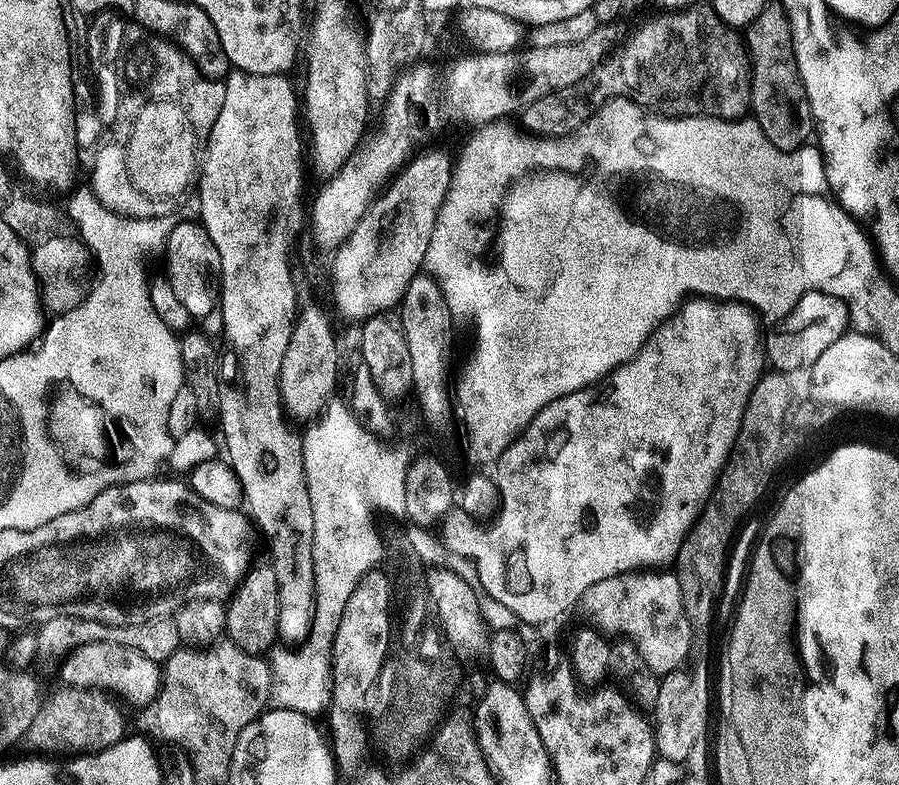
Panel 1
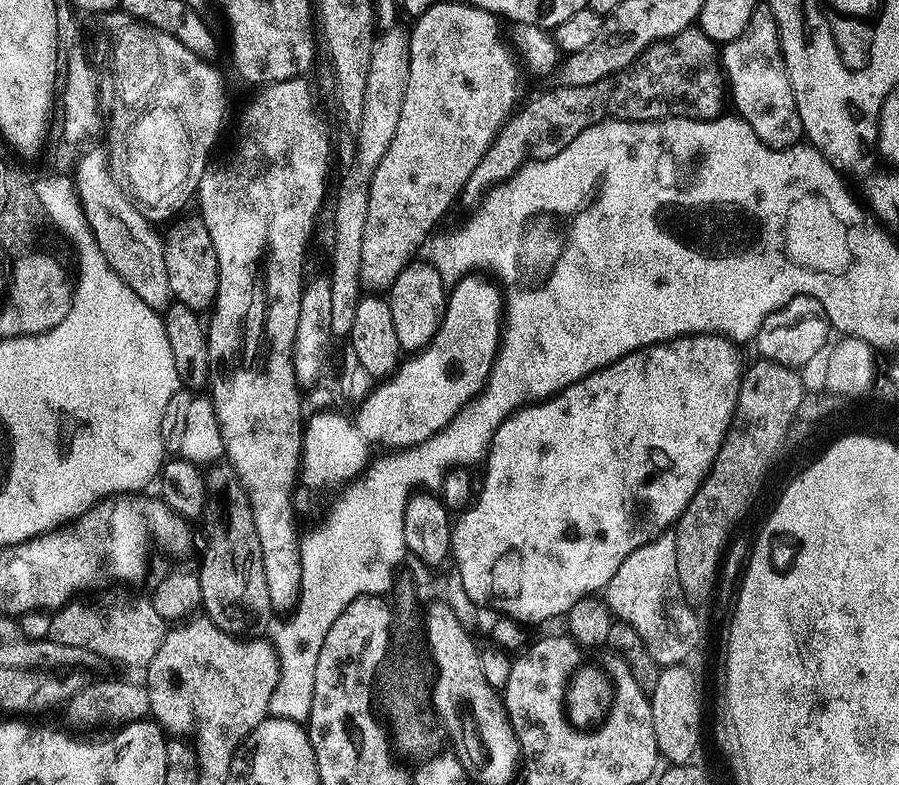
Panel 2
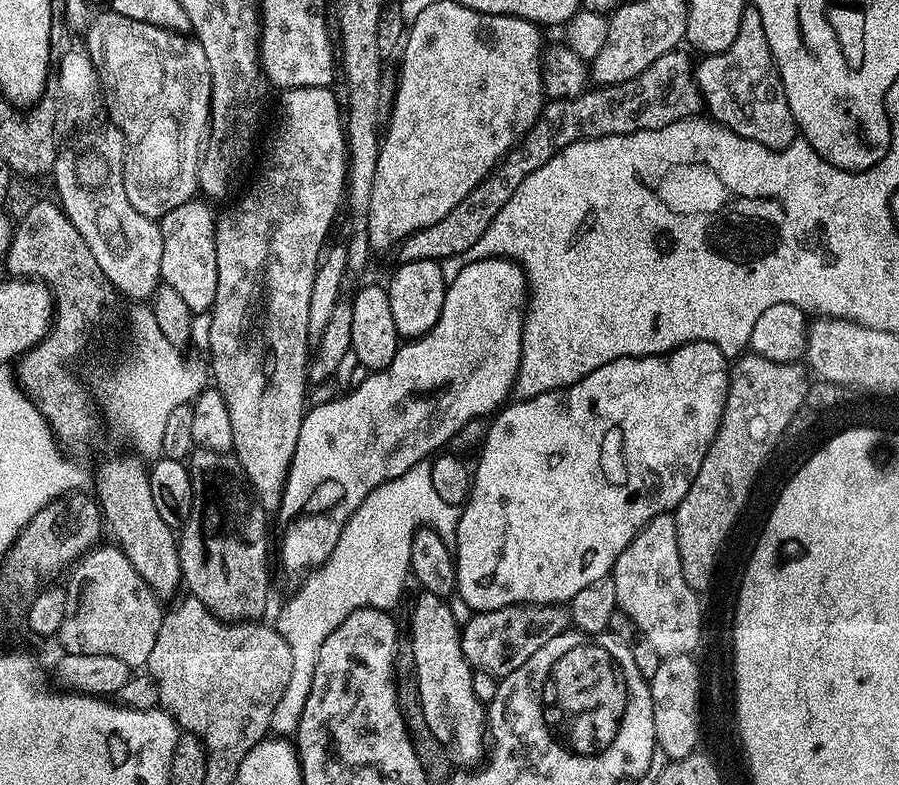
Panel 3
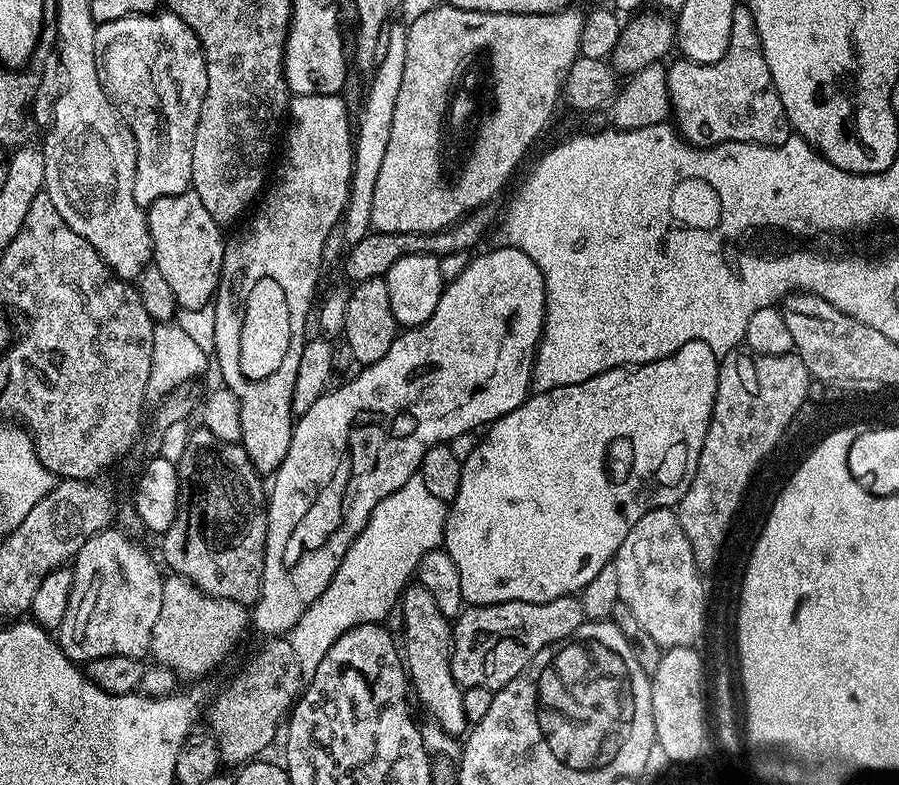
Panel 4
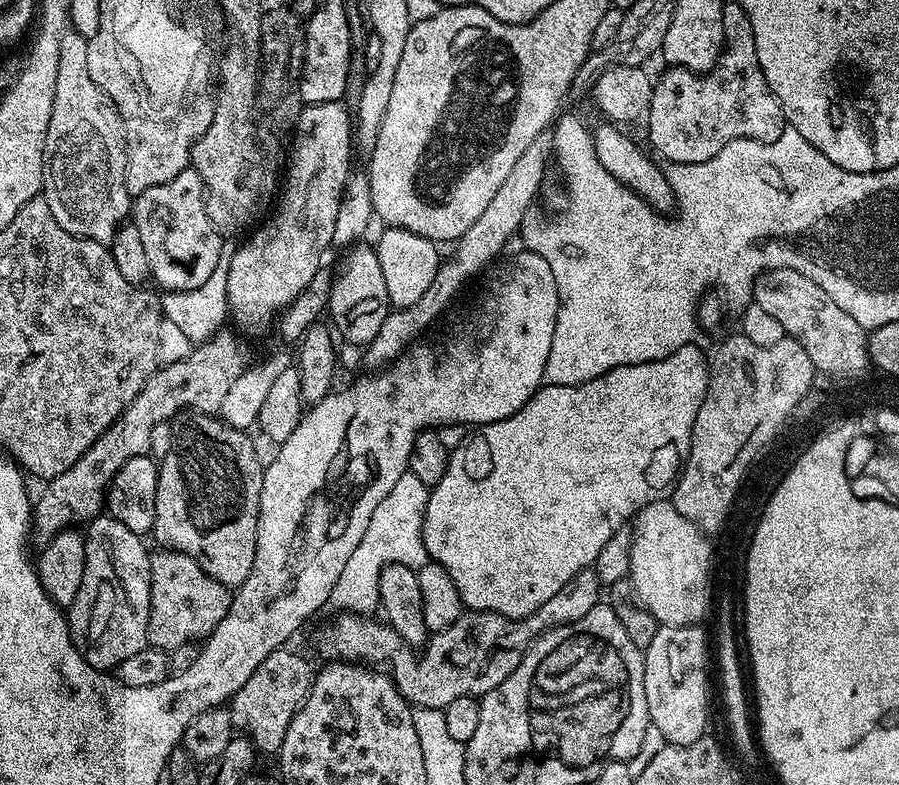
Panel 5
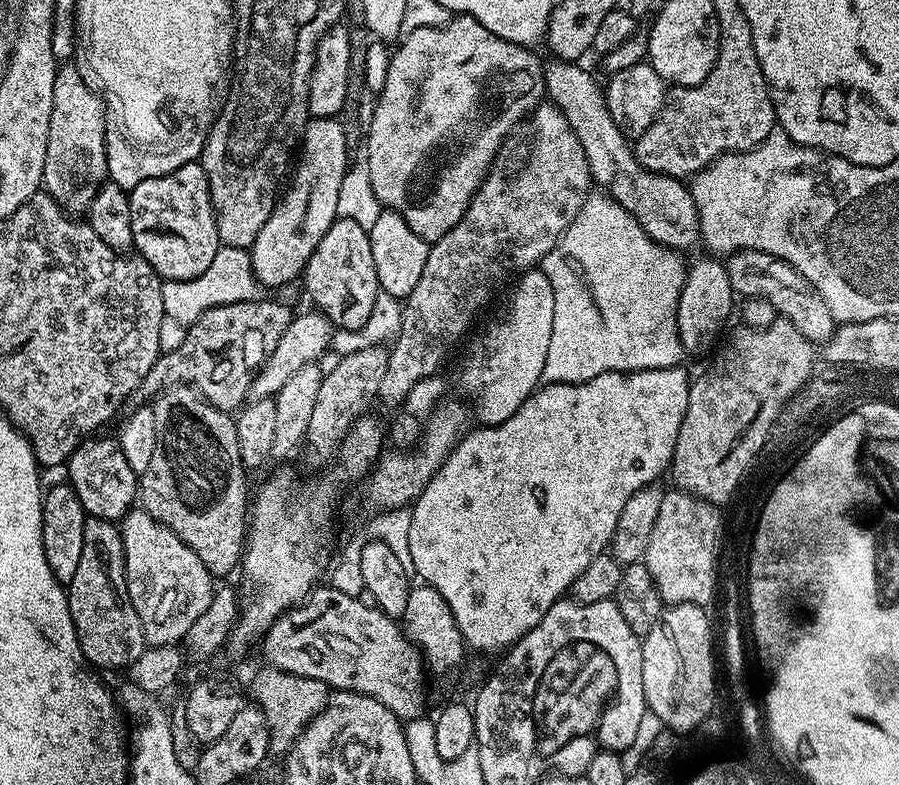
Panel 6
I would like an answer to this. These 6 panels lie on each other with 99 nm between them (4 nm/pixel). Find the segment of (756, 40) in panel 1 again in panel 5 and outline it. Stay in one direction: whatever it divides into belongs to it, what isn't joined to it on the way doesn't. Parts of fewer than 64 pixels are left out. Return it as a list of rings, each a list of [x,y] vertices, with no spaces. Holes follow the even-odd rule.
[[[725,3],[722,26],[724,50],[711,70],[697,74],[689,68],[668,66],[660,80],[658,76],[652,85],[646,113],[648,140],[652,143],[651,151],[668,164],[706,162],[714,158],[722,146],[735,140],[761,140],[769,144],[786,126],[782,106],[766,82],[762,66],[758,66],[754,26],[740,3]]]

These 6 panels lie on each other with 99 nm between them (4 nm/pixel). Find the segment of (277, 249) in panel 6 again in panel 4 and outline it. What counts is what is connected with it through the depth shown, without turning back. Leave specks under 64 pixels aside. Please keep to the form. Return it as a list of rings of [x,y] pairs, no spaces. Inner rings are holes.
[[[340,94],[291,97],[286,113],[286,131],[282,136],[284,153],[280,156],[276,172],[274,168],[277,184],[267,185],[262,199],[251,213],[252,221],[224,245],[220,284],[214,297],[214,364],[220,367],[223,387],[233,392],[240,407],[241,434],[238,442],[261,474],[275,474],[278,466],[282,466],[282,458],[287,457],[286,450],[290,450],[294,427],[292,387],[306,341],[304,319],[316,296],[316,283],[320,280],[320,263],[324,260],[328,235],[335,228],[337,231],[344,207],[348,204],[354,128],[351,123],[348,125],[348,108],[342,97]]]

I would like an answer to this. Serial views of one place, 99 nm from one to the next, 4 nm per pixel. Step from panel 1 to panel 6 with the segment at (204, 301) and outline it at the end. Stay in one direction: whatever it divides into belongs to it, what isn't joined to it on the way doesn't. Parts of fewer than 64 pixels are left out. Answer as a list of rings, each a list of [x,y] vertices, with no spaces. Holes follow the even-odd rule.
[[[200,163],[183,164],[170,174],[138,182],[138,186],[130,190],[128,200],[130,218],[133,219],[132,248],[140,251],[137,252],[139,259],[146,261],[165,281],[192,280],[202,275],[214,262],[214,254],[222,245],[216,225],[216,212],[212,209],[212,199],[208,193],[206,170]]]

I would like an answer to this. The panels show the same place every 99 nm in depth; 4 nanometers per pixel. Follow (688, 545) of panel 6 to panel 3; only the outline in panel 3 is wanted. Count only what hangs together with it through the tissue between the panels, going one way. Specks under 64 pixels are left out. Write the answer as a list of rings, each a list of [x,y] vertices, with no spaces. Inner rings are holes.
[[[672,514],[656,516],[618,554],[612,567],[614,594],[619,611],[625,612],[650,638],[650,646],[660,657],[685,656],[685,649],[692,648],[697,636],[696,601],[680,576],[678,559],[678,530]]]

